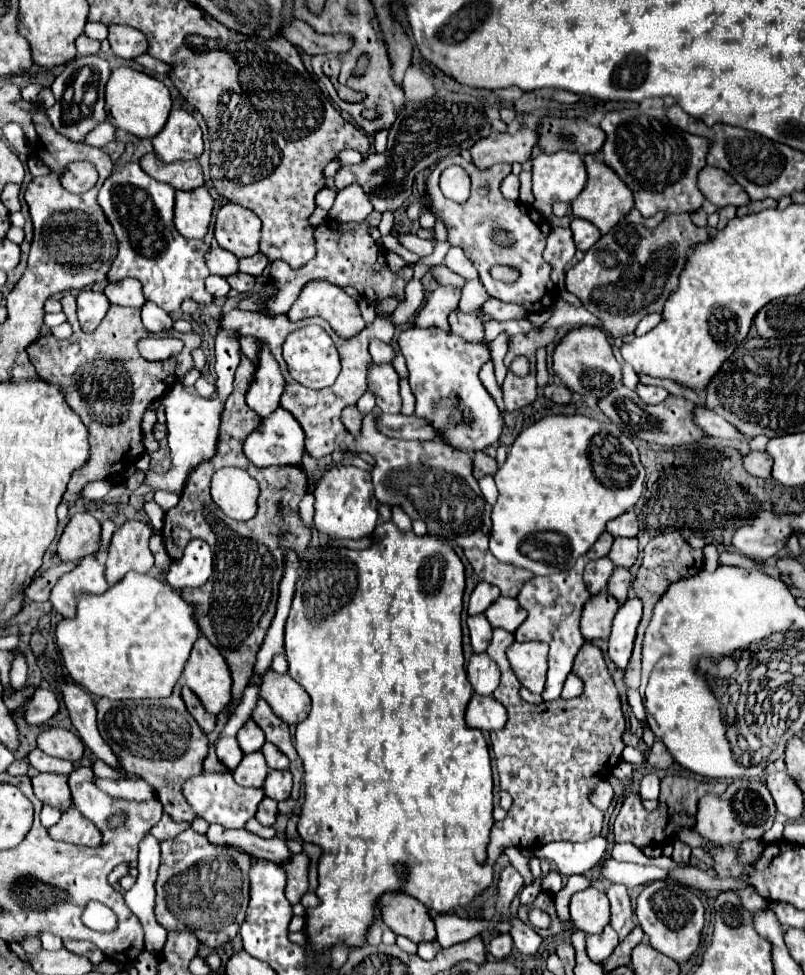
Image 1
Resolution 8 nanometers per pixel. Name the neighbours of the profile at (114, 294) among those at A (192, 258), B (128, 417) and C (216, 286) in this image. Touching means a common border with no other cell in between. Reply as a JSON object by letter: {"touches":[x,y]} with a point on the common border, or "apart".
{"A":{"touches":[136,280]},"B":{"touches":[124,305]},"C":"apart"}

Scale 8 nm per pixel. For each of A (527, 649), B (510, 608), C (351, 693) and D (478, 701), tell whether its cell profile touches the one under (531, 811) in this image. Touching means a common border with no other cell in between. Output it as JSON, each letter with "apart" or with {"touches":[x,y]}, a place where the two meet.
{"A":{"touches":[510,665]},"B":{"touches":[504,629]},"C":{"touches":[487,846]},"D":{"touches":[506,712]}}

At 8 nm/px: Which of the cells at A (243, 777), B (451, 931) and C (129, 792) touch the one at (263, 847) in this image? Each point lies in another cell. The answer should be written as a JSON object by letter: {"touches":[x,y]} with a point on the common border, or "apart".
{"A":"apart","B":"apart","C":"apart"}

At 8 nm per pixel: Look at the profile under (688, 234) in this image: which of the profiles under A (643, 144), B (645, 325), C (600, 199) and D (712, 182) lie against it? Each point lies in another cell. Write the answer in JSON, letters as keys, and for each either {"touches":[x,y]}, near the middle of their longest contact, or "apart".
{"A":{"touches":[678,213]},"B":{"touches":[644,316]},"C":{"touches":[613,226]},"D":"apart"}

